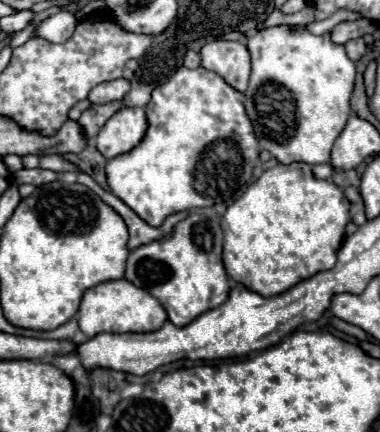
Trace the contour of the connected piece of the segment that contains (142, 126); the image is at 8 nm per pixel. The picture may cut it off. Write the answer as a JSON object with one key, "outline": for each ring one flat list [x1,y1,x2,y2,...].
{"outline":[[144,107,140,109,120,109,116,117,110,117,108,123,100,129,96,137,96,147,106,159,114,159,122,153,132,151,144,137,148,129,148,119]]}

